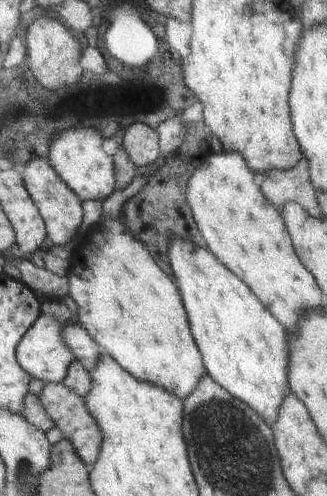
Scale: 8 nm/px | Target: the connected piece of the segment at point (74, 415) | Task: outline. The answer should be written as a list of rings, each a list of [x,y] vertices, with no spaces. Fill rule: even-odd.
[[[44,382],[44,387],[38,397],[41,399],[49,417],[55,421],[55,426],[58,426],[59,431],[63,433],[63,437],[73,443],[74,449],[83,463],[91,467],[97,463],[101,447],[103,447],[103,433],[97,419],[87,407],[86,399],[77,395],[66,385],[57,382]]]

